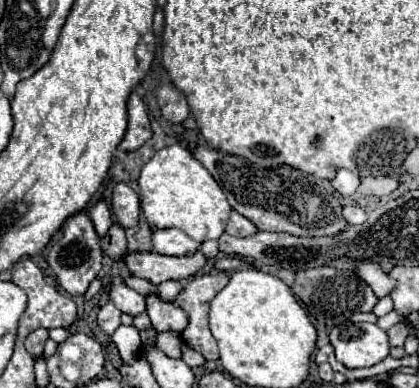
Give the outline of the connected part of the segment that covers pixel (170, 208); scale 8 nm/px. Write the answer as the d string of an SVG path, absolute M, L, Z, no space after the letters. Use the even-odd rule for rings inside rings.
M180 143L160 149L142 167L138 183L140 207L150 229L176 227L198 243L218 239L224 233L224 227L232 211L228 199L220 185L214 181L214 177L204 169L204 165L198 159L194 159L194 155Z

